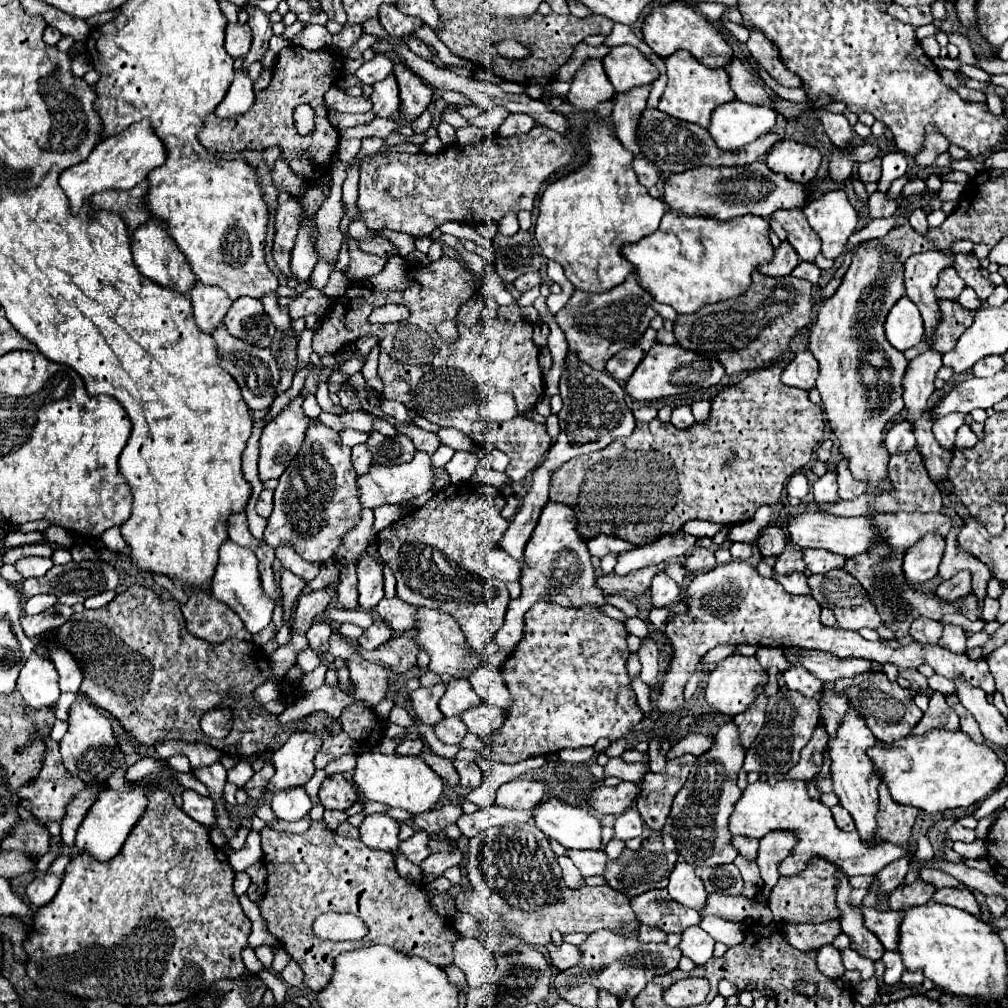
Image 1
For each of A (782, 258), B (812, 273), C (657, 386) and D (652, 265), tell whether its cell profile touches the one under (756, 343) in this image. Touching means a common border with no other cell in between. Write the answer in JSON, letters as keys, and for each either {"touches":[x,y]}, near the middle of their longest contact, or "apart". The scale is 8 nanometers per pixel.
{"A":{"touches":[771,276]},"B":{"touches":[803,278]},"C":{"touches":[703,356]},"D":{"touches":[722,300]}}

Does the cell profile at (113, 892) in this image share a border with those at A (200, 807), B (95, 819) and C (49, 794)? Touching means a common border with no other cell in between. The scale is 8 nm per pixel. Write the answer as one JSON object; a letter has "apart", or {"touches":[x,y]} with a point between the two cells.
{"A":{"touches":[193,818]},"B":{"touches":[126,837]},"C":"apart"}

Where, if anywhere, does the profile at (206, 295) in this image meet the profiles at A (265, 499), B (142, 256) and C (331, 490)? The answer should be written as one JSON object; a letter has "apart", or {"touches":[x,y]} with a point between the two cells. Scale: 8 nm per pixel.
{"A":"apart","B":{"touches":[192,286]},"C":"apart"}

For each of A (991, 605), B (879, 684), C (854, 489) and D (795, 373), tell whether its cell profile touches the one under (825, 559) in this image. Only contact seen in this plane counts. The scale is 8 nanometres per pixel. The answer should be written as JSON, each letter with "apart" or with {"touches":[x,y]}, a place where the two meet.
{"A":"apart","B":"apart","C":"apart","D":"apart"}

